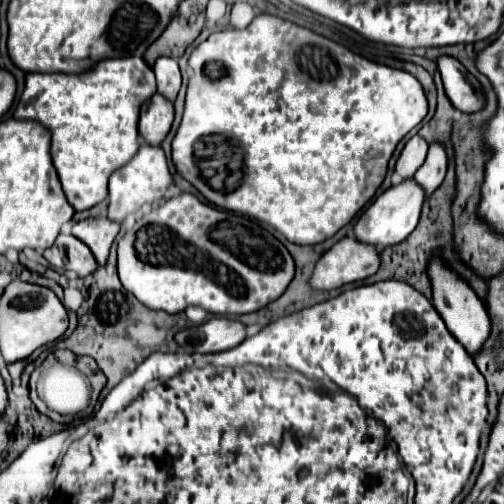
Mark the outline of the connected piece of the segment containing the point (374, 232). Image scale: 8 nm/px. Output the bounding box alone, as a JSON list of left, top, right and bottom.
[353,180,425,250]

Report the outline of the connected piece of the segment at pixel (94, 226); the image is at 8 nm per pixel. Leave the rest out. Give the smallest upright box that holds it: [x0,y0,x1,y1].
[73,218,119,264]

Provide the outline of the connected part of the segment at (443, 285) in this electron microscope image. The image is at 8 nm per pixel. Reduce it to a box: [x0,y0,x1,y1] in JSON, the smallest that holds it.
[433,262,491,356]

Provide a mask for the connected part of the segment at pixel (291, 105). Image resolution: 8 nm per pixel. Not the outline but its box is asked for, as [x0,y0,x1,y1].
[171,14,427,244]

